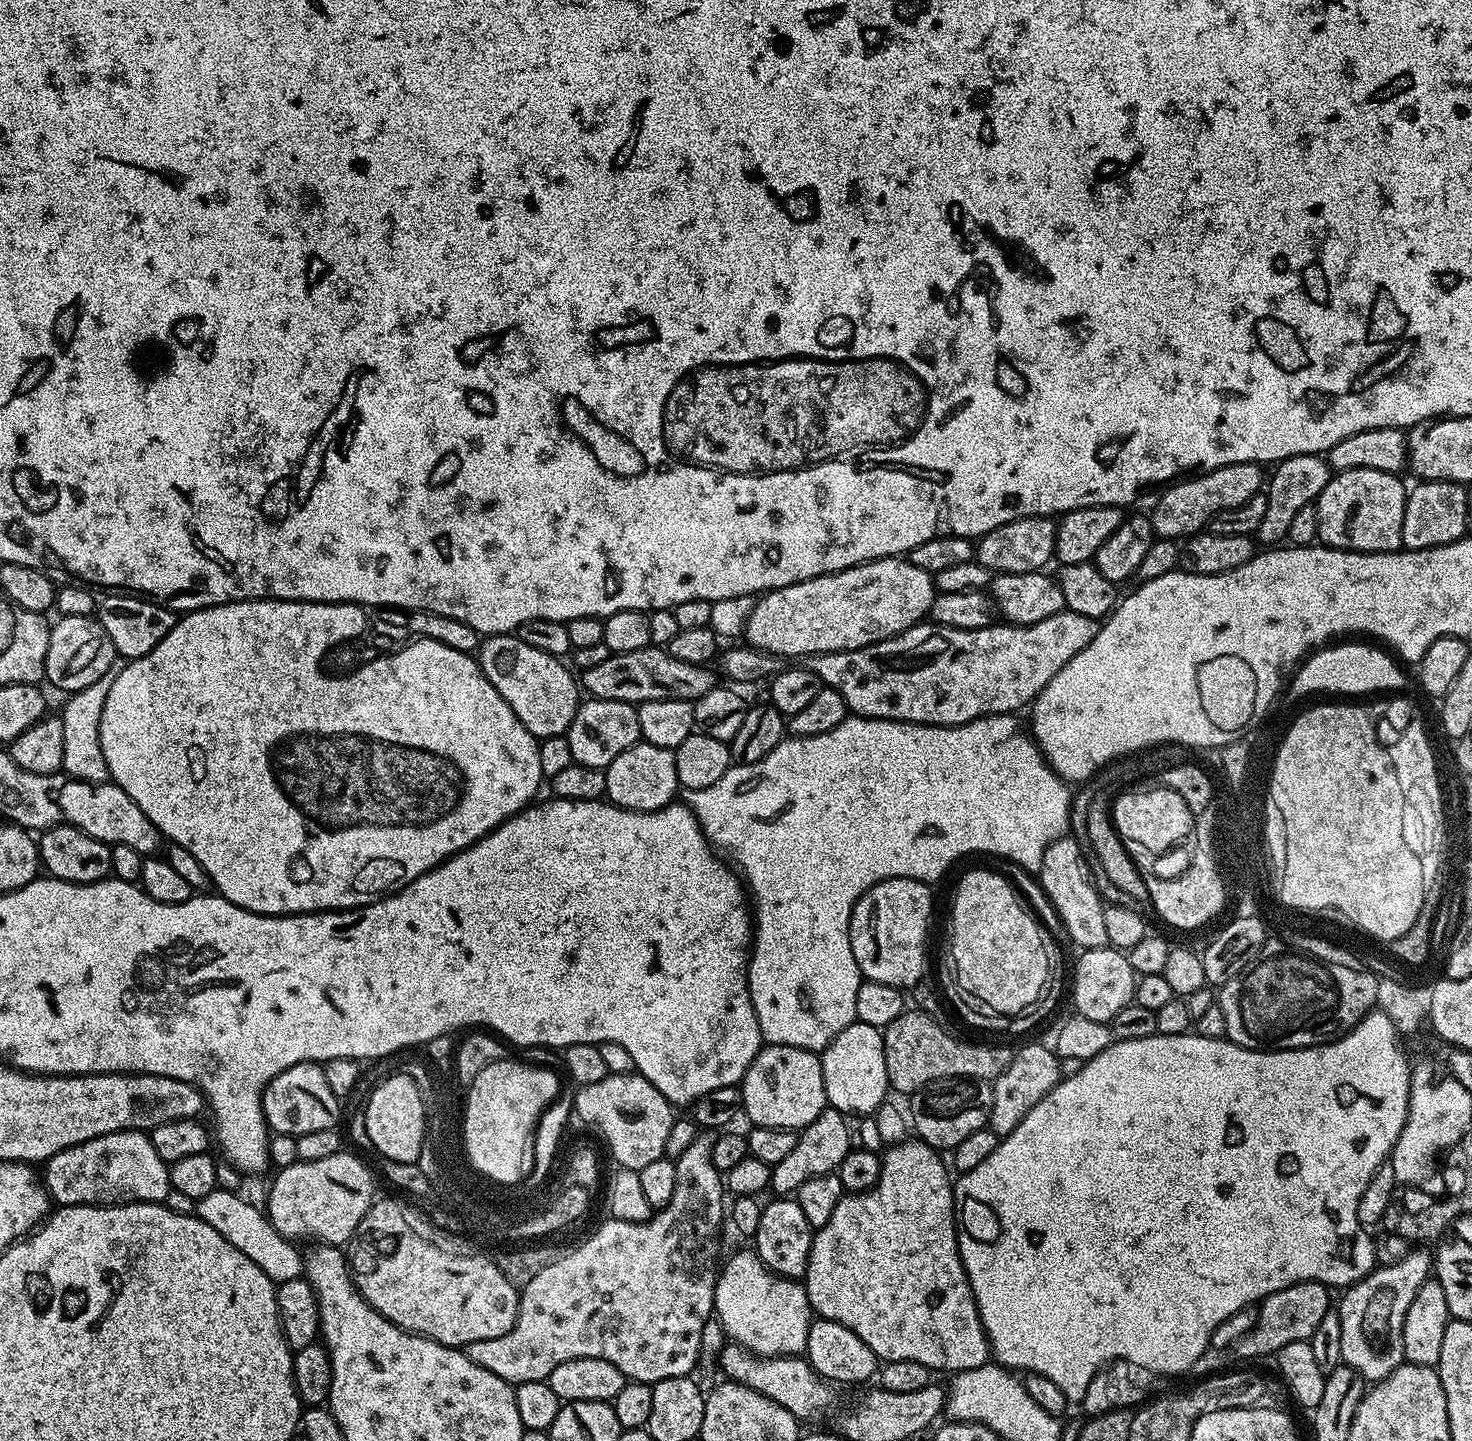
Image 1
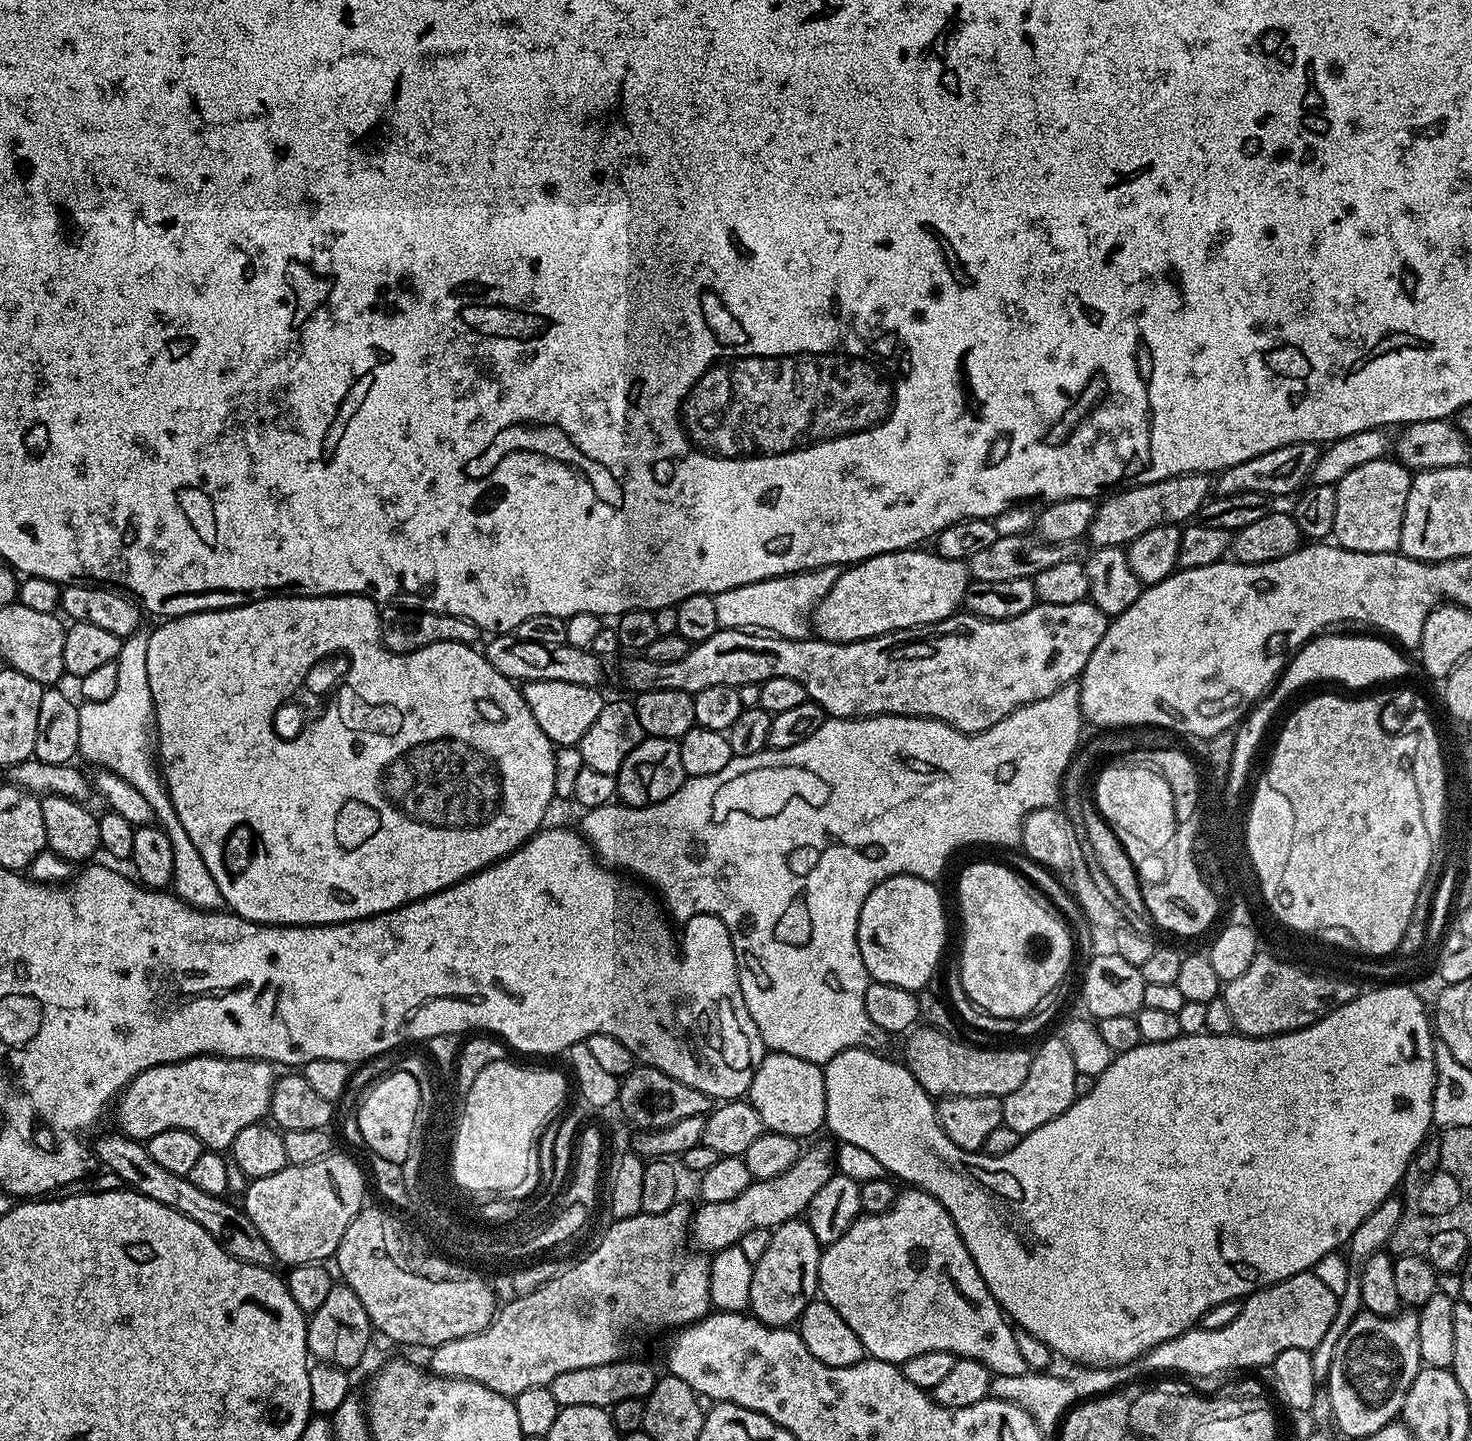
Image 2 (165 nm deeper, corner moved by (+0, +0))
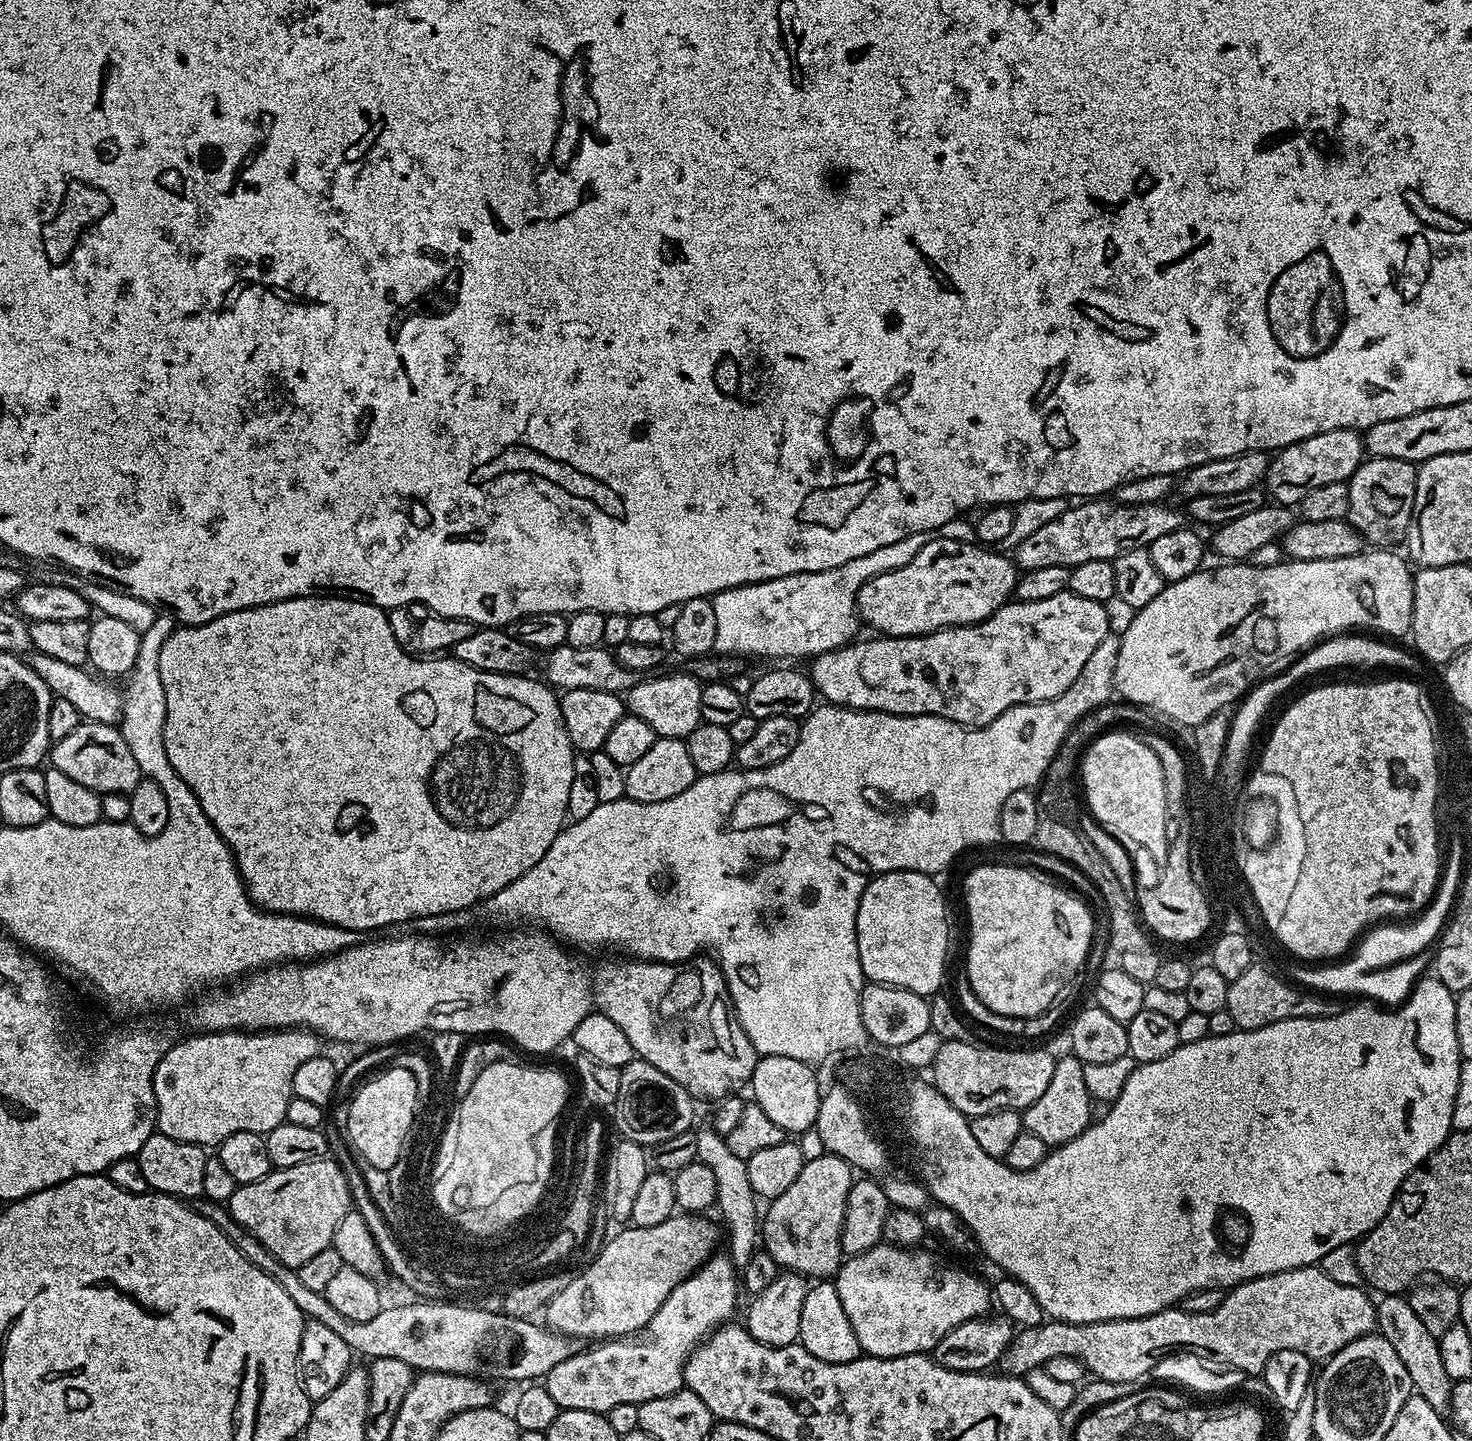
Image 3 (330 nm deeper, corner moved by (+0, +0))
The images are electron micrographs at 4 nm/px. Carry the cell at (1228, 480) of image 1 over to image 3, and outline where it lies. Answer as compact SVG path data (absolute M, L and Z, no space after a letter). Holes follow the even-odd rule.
M1357 429L1326 430L1322 434L1314 434L1310 438L1279 449L1269 459L1268 473L1265 474L1263 483L1268 484L1267 495L1275 503L1296 506L1302 498L1306 498L1306 494L1310 494L1310 490L1318 486L1351 480L1365 459L1364 437Z

